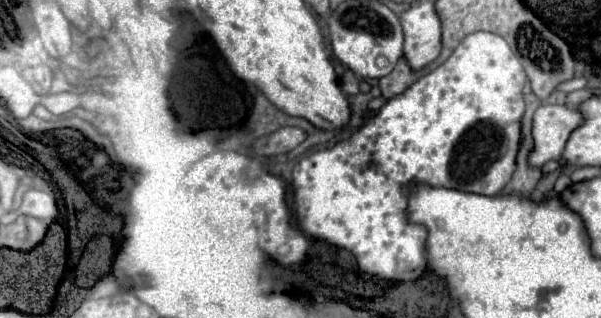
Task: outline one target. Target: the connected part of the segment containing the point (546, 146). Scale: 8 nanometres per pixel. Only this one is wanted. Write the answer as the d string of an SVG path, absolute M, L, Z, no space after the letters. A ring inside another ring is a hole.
M543 104L533 116L535 150L529 156L531 166L543 166L563 154L569 134L581 126L583 114L577 106Z

